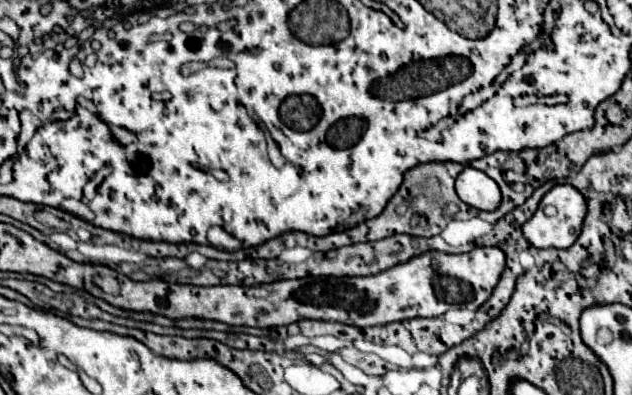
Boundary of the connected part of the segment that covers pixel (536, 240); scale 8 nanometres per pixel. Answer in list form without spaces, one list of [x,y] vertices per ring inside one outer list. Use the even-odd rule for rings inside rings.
[[[569,183],[555,185],[541,199],[535,215],[523,225],[523,233],[533,247],[539,247],[539,249],[545,249],[545,247],[567,249],[575,243],[575,237],[579,237],[579,229],[583,229],[583,217],[585,215],[587,215],[587,199],[581,195],[581,191],[577,191]]]

